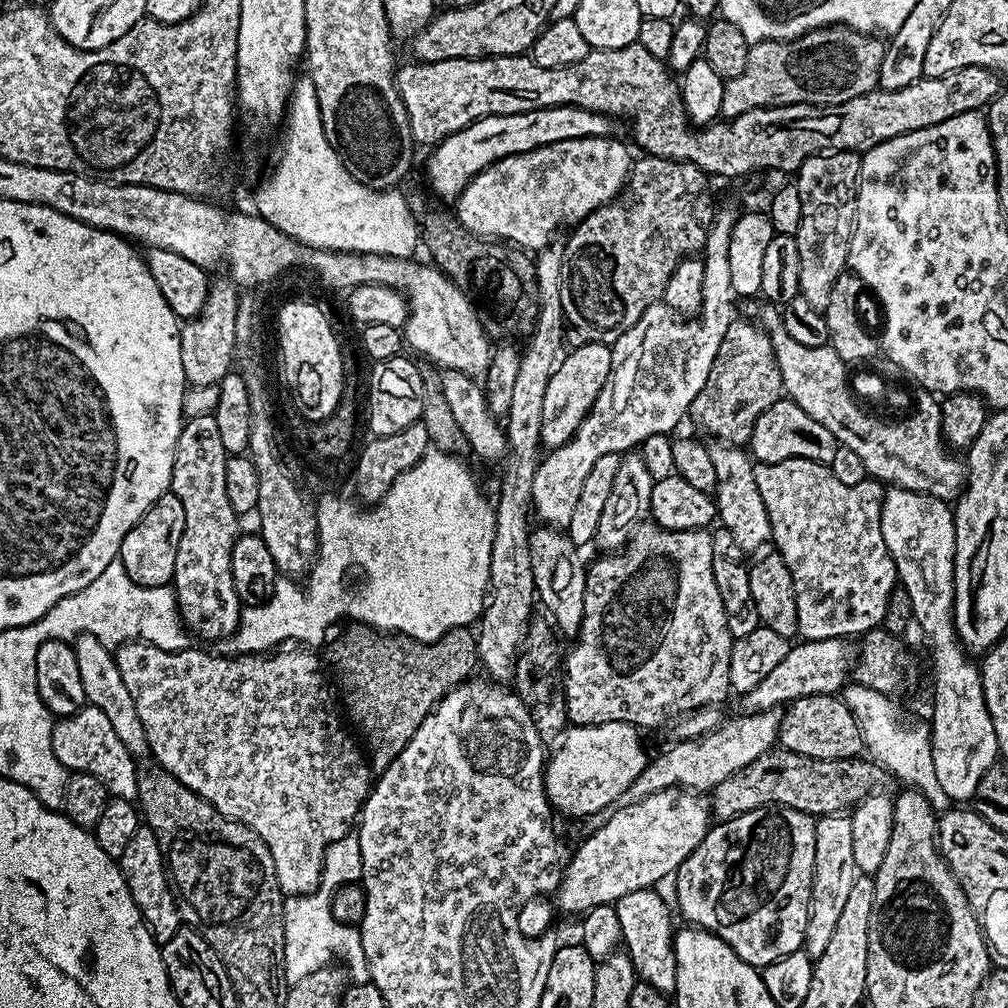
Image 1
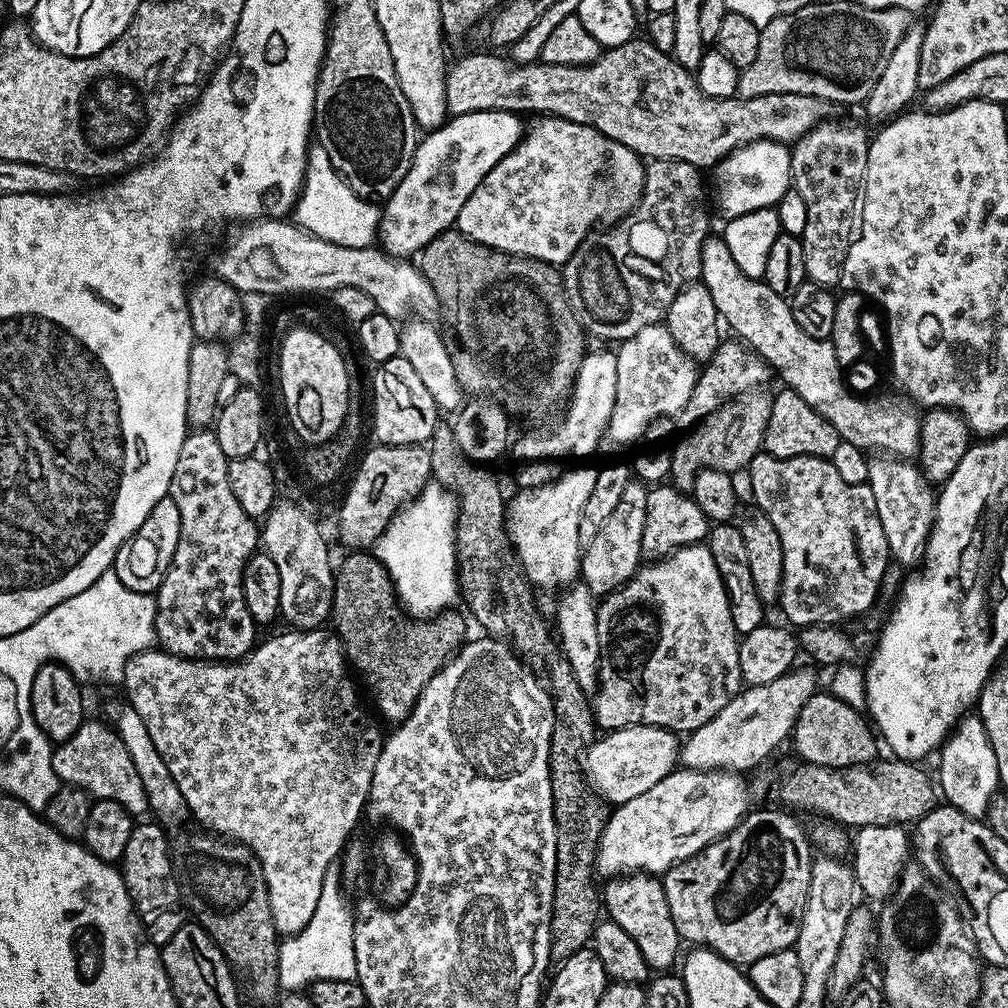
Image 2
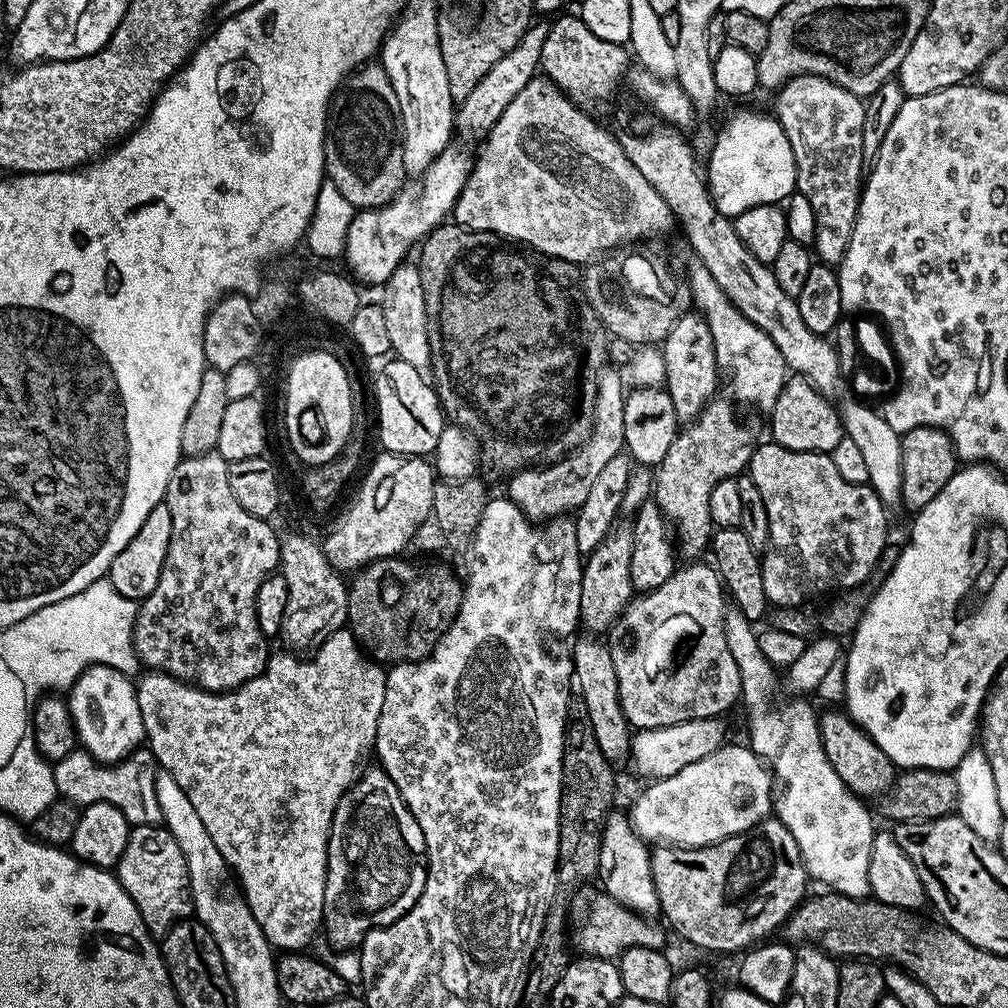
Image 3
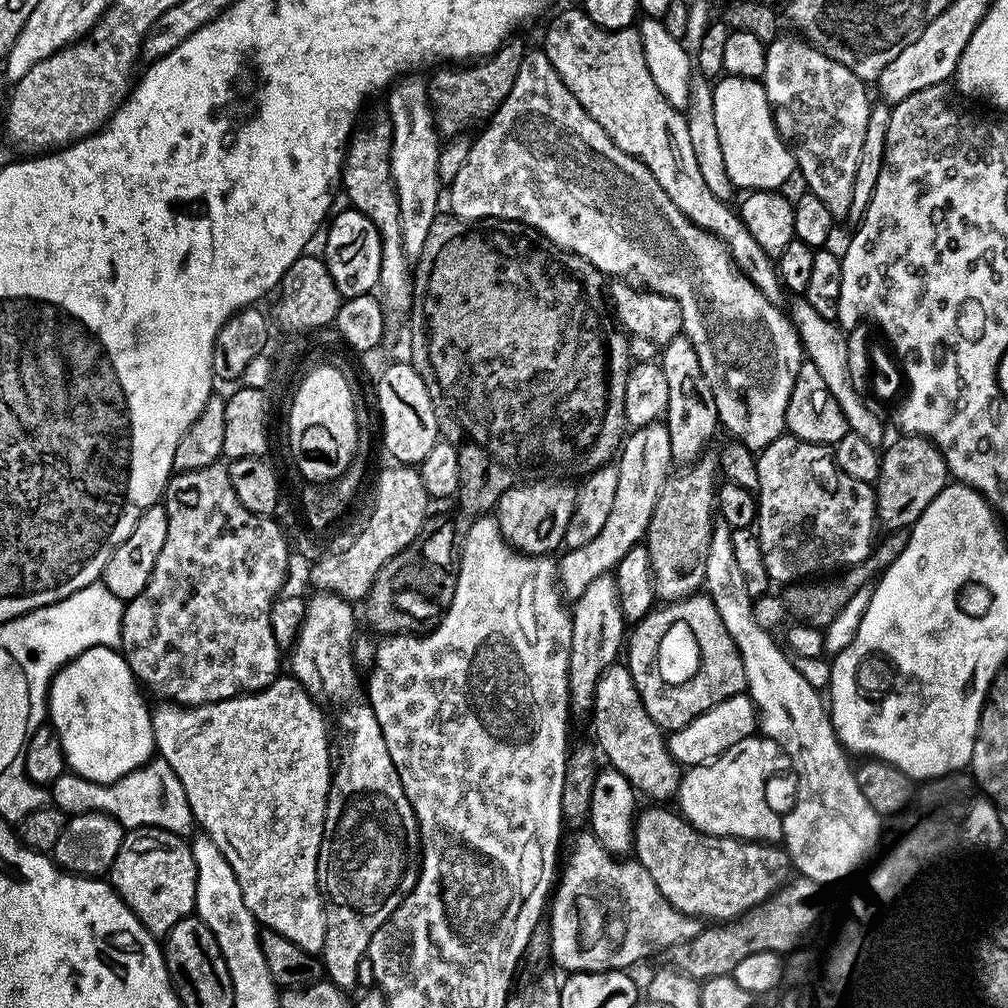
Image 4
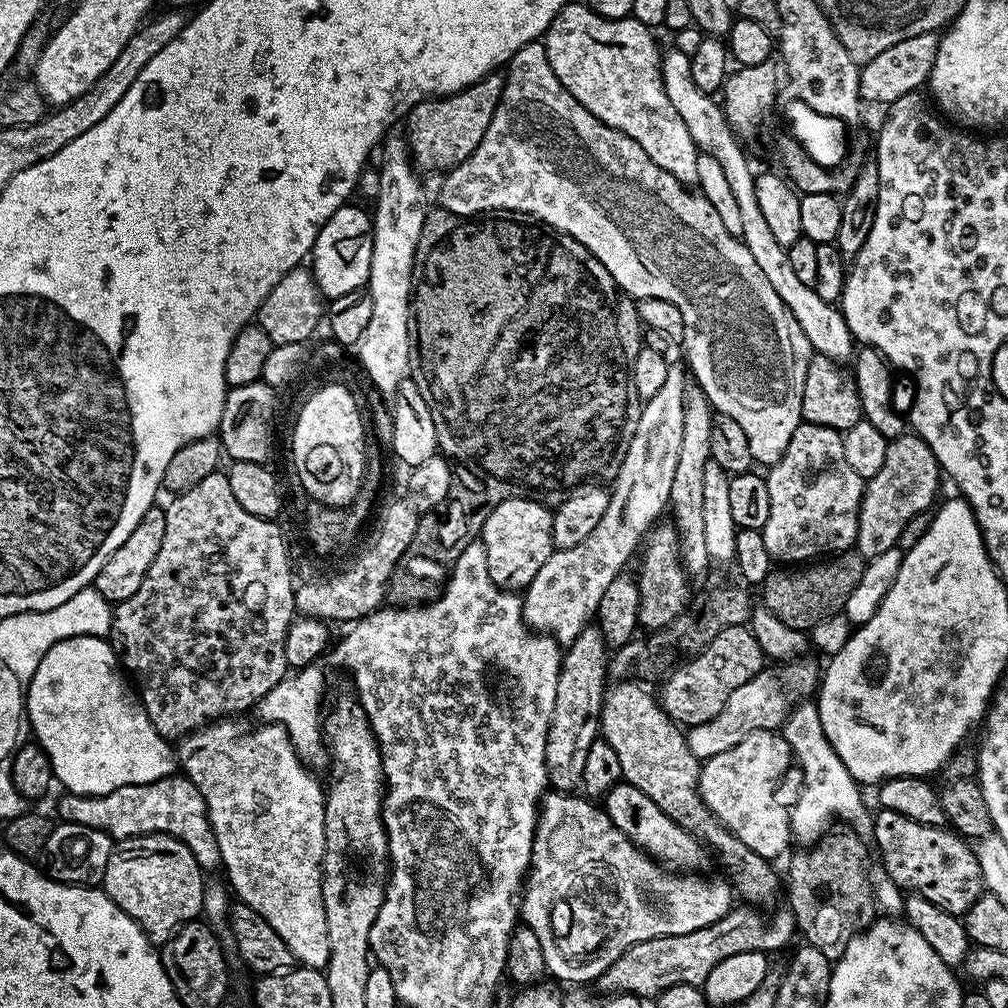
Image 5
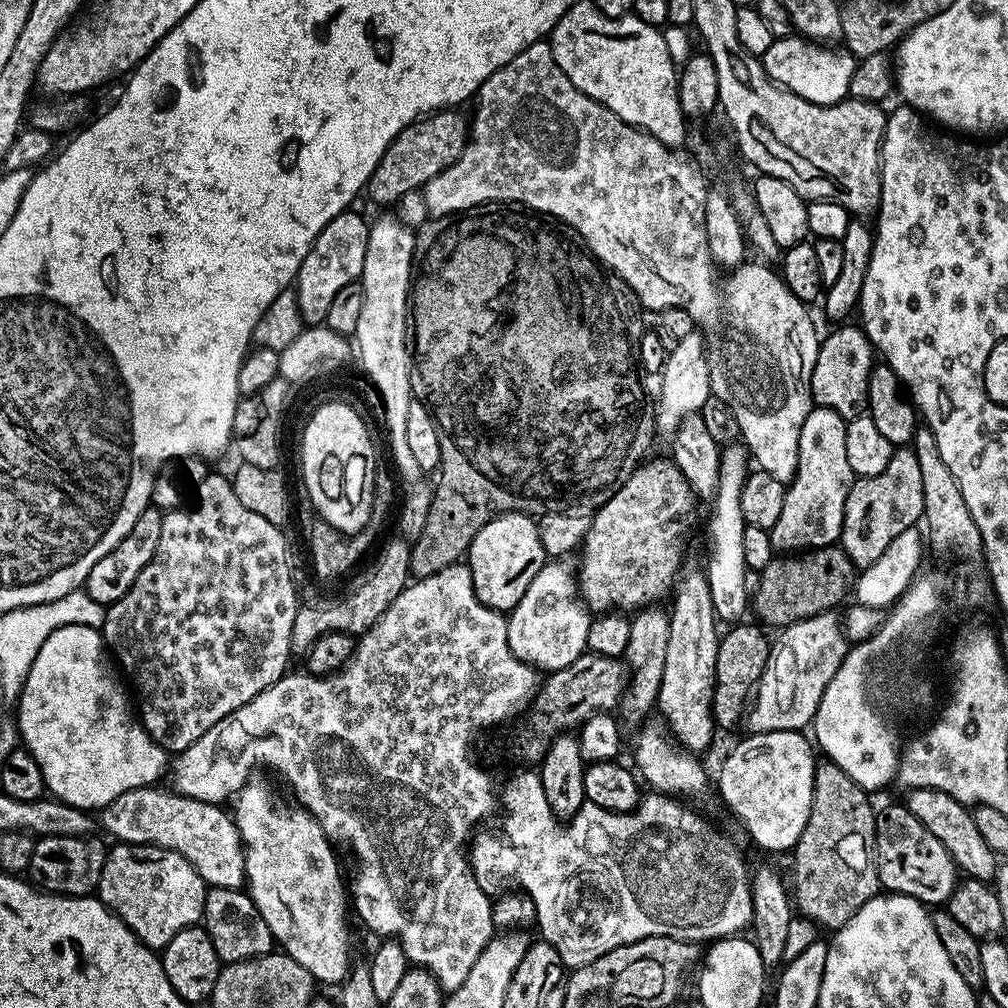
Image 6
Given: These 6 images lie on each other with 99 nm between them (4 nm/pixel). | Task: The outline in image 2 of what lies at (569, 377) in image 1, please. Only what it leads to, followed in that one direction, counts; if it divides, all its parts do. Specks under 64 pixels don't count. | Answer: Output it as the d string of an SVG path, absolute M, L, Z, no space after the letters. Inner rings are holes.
M589 351L576 368L576 380L573 382L566 407L563 409L564 417L553 428L540 428L537 432L528 432L517 440L515 437L510 452L520 459L521 485L535 486L552 483L560 475L562 466L569 462L583 461L580 459L590 455L599 446L600 440L602 444L608 430L610 414L616 405L617 390L618 362L615 351Z

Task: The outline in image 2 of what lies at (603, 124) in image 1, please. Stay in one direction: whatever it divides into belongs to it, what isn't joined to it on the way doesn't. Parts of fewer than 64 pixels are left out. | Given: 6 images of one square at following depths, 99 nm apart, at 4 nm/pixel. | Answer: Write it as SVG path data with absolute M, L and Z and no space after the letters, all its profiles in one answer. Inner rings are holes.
M467 112L429 131L428 137L417 143L406 178L387 197L388 205L383 205L378 229L379 239L384 239L383 251L391 257L408 258L411 252L419 253L430 241L445 235L470 194L524 139L526 127L520 120L515 112Z

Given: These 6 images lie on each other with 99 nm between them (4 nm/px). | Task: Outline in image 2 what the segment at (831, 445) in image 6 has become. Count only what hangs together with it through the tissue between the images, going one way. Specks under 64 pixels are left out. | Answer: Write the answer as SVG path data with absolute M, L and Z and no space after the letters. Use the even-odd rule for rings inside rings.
M762 450L749 462L746 475L748 475L749 482L752 483L752 496L756 499L756 502L754 502L755 507L763 511L766 518L774 524L774 528L778 530L782 542L782 576L778 608L784 611L785 618L789 620L787 623L789 625L796 624L797 629L814 626L815 624L840 626L853 618L864 616L871 609L868 607L875 602L876 595L880 592L880 583L884 580L884 571L887 570L888 564L890 565L886 534L882 530L882 522L878 522L878 506L874 506L874 490L870 490L868 483L851 484L850 482L842 482L838 470L834 470L831 459L822 456L778 458Z

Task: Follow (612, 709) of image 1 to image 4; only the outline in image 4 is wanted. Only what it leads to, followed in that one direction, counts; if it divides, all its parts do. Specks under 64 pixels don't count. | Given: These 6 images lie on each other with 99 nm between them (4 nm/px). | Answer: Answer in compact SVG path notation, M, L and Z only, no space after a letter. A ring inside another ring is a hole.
M707 594L688 596L685 600L668 602L659 610L646 614L631 629L630 639L626 644L626 665L632 676L633 685L641 696L641 705L646 714L663 730L675 730L686 726L686 722L694 722L698 714L706 714L718 702L739 696L745 691L744 667L742 658L736 649L736 643L730 638L726 626L722 626L722 618L718 618L718 610ZM682 618L696 628L696 640L700 640L700 653L704 652L704 664L700 664L700 672L696 672L696 680L692 684L684 684L684 688L668 688L668 684L660 684L660 619Z

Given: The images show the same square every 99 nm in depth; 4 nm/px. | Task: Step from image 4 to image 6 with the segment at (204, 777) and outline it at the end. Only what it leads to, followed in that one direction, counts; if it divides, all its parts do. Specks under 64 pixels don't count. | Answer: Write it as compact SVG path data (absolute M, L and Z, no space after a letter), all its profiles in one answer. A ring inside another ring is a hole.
M249 779L244 787L236 793L234 797L235 804L236 812L234 811L234 819L236 821L236 829L240 831L240 843L244 845L246 891L251 896L254 906L258 906L258 914L262 914L262 918L266 918L266 926L270 926L273 941L283 951L287 952L290 958L294 958L294 962L300 963L301 966L306 966L306 970L310 970L313 980L321 985L333 984L333 986L339 986L343 984L344 979L348 977L348 973L354 964L354 961L352 961L352 948L348 945L348 912L350 916L350 902L346 897L346 884L343 884L340 878L340 864L336 861L335 850L337 851L337 849L334 847L333 841L328 839L328 835L324 833L322 826L310 813L305 812L299 806L293 806L291 803L288 805L264 780Z

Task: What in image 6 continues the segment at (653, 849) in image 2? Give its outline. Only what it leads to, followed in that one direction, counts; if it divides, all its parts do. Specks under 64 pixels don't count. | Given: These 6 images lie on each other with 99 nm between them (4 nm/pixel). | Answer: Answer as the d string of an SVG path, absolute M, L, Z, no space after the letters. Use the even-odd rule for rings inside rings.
M803 731L799 732L753 732L751 734L745 735L745 740L741 742L741 744L736 744L732 748L732 753L729 754L728 757L725 758L724 761L720 764L720 794L724 798L725 804L728 806L729 810L733 812L734 815L737 816L738 819L744 823L744 828L746 831L752 835L753 840L762 848L766 848L770 852L784 852L787 853L789 850L796 847L796 843L798 842L798 838L802 834L802 830L806 830L806 822L810 818L810 806L812 805L812 795L814 794L814 786L816 785L816 766L818 763L817 757L812 757L812 748L813 745L810 743L808 745L808 740L804 737L805 733Z

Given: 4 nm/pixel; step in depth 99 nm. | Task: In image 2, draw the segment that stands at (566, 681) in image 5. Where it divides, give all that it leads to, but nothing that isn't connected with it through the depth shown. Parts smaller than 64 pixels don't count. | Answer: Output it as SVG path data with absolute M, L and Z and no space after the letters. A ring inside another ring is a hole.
M629 479L626 490L616 508L598 526L598 534L594 534L594 542L583 545L580 557L579 575L582 582L592 591L592 595L603 598L609 592L615 592L623 588L626 581L642 567L642 559L645 555L642 546L642 529L646 527L646 498L648 497L649 485L639 479Z

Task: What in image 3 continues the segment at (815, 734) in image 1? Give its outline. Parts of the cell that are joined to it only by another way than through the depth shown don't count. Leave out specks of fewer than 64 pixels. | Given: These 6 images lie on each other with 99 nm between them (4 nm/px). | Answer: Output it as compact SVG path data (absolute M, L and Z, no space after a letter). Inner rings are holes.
M847 711L823 713L820 716L820 737L830 758L830 766L842 778L842 782L861 798L867 796L883 797L896 783L898 769L883 750L876 745L874 738L867 736L851 718Z

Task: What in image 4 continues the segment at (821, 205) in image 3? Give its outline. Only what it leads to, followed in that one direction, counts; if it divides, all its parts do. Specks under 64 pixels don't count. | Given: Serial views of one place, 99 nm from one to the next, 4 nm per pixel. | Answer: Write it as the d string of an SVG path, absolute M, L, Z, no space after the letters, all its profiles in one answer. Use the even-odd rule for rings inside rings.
M777 35L766 47L766 70L762 77L764 93L769 104L777 109L785 108L796 119L800 148L806 155L824 164L844 160L840 168L848 172L846 176L818 181L814 194L824 202L833 217L847 217L848 200L852 197L852 176L848 174L855 173L860 161L862 142L866 142L866 122L873 109L873 105L868 104L865 81L799 35L784 35Z

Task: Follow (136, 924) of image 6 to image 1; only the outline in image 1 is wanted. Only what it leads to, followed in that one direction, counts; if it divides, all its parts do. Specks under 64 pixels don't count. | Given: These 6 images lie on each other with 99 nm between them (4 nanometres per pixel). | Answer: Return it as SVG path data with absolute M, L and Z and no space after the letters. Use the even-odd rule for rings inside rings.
M141 826L134 834L134 838L130 838L126 850L122 850L118 863L126 886L142 914L144 925L148 927L157 944L163 946L166 942L170 942L170 938L174 938L174 934L181 928L182 921L172 891L161 837L157 836L151 828Z

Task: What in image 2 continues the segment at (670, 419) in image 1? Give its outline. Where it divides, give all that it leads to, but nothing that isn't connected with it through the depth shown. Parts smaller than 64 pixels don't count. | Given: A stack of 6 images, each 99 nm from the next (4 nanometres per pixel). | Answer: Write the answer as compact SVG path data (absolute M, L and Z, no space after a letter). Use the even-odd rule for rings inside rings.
M663 323L646 326L638 330L638 334L634 334L629 340L619 341L615 354L618 362L618 390L616 405L610 414L606 440L612 444L635 445L643 437L645 430L652 425L653 420L675 417L684 409L686 402L690 402L690 394L696 385L698 364L693 357L680 349L674 338L670 338L668 329ZM572 466L561 471L550 484L537 484L525 487L510 500L510 544L516 547L515 559L526 575L529 585L537 589L552 588L555 584L567 586L577 579L580 571L582 545L578 538L578 522L582 522L582 506L586 506L586 498L590 498L590 490L594 490L594 482L598 482L598 471L593 468Z

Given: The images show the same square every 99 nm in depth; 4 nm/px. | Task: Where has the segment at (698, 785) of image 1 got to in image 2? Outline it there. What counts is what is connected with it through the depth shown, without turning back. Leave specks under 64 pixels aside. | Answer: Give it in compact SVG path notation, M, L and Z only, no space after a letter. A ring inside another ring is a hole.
M793 667L791 670L773 675L773 680L745 687L710 722L687 733L679 763L686 768L711 768L730 772L747 773L747 768L756 768L783 740L791 737L802 706L816 695L816 676L808 668Z

